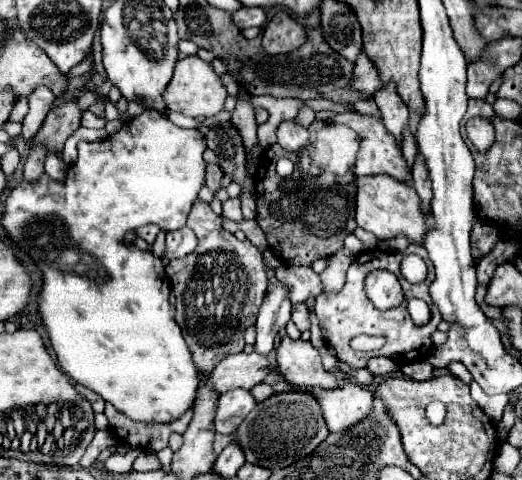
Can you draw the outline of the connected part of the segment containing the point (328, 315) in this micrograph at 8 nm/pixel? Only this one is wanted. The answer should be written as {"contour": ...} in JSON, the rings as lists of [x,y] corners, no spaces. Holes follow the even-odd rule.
{"contour":[[[409,244],[407,250],[403,250],[403,252],[393,252],[393,250],[379,250],[379,248],[375,248],[375,250],[367,250],[367,252],[357,254],[355,260],[353,260],[353,264],[351,264],[351,268],[349,268],[349,272],[347,272],[347,280],[345,280],[343,290],[341,290],[339,294],[321,294],[321,296],[317,296],[315,314],[317,314],[317,318],[319,318],[319,326],[321,326],[321,332],[323,332],[325,342],[327,342],[331,348],[335,348],[337,358],[339,358],[341,362],[349,362],[353,368],[365,368],[365,360],[367,360],[367,358],[380,356],[393,358],[393,356],[399,356],[399,354],[405,354],[405,352],[413,352],[413,350],[417,350],[417,352],[421,350],[421,354],[427,354],[429,348],[433,348],[433,344],[431,344],[431,334],[437,330],[437,324],[441,322],[441,314],[437,312],[437,306],[433,304],[433,300],[431,300],[431,296],[429,296],[429,284],[431,284],[431,280],[433,280],[433,264],[431,264],[431,260],[427,258],[427,252],[425,252],[423,246]],[[405,254],[425,256],[425,264],[427,264],[429,272],[427,272],[427,278],[425,278],[423,282],[411,284],[411,282],[407,282],[407,280],[401,276],[401,272],[399,272],[399,262],[401,262],[401,258],[403,258]],[[377,268],[385,268],[385,270],[393,272],[393,274],[399,278],[407,300],[409,300],[409,298],[421,298],[421,300],[425,300],[425,302],[429,304],[429,308],[431,308],[431,320],[429,320],[429,324],[425,324],[425,326],[415,326],[413,320],[409,318],[409,312],[407,312],[405,306],[397,306],[397,308],[387,310],[387,312],[379,312],[377,308],[373,308],[373,304],[371,304],[371,302],[367,300],[367,296],[365,296],[363,280],[365,280],[367,272],[377,270]],[[359,334],[383,336],[386,342],[381,349],[369,352],[369,354],[355,352],[355,350],[349,346],[349,342],[351,342],[355,336],[359,336]]]}

